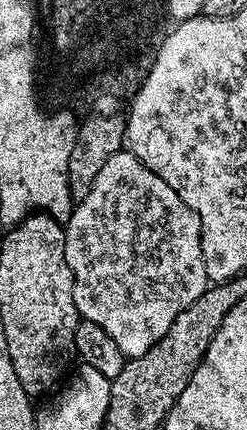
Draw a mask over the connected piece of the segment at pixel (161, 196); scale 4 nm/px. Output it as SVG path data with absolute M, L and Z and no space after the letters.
M129 149L112 153L112 158L104 164L104 169L100 169L100 173L96 173L96 181L92 181L92 190L88 192L88 197L77 200L74 210L70 212L70 218L65 220L64 226L66 228L64 257L68 261L68 269L72 269L74 278L72 293L79 316L88 321L96 321L96 325L100 325L100 329L105 329L111 335L112 341L116 341L116 345L120 345L120 353L124 353L127 359L135 359L148 353L148 349L152 349L152 345L156 345L156 341L160 341L160 337L164 337L164 333L168 333L168 329L172 329L172 321L176 321L176 317L180 317L180 313L184 313L184 309L188 309L188 305L192 305L192 301L196 301L196 297L203 295L207 289L208 280L204 269L200 217L195 211L188 209L188 205L184 205L184 201L180 201L176 189L172 189L172 185L168 185L168 181L156 177L156 173L152 173L152 169L144 166Z

